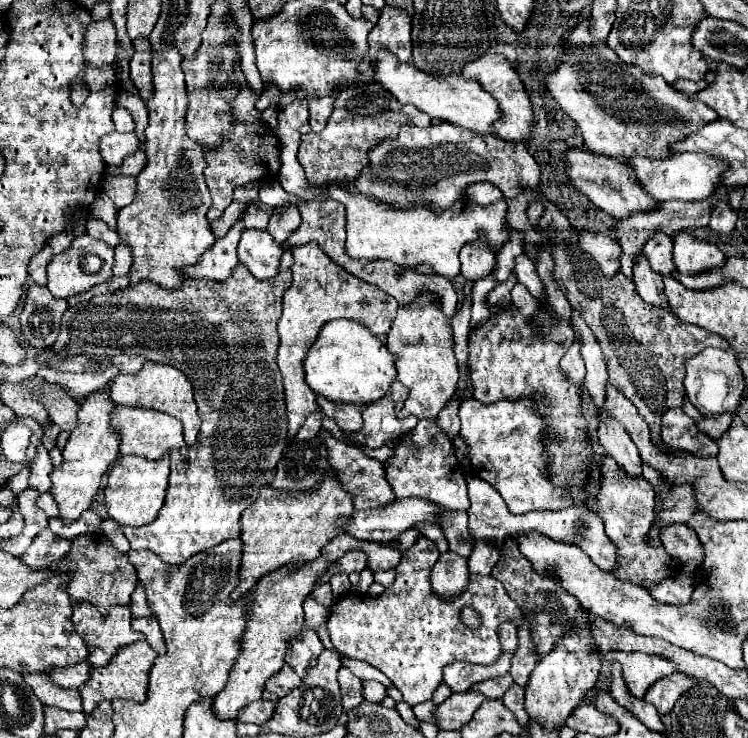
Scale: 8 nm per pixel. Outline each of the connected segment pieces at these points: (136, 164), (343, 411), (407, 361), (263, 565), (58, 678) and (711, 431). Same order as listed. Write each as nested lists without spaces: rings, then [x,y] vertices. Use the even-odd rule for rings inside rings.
[[[135,128],[135,132],[137,132],[137,138],[139,138],[139,148],[123,162],[121,174],[125,174],[125,176],[137,176],[143,170],[143,166],[147,164],[147,156],[145,156],[145,130]]]
[[[317,396],[317,404],[319,408],[325,412],[327,418],[333,418],[341,430],[345,430],[347,434],[355,434],[363,428],[363,418],[359,412],[363,412],[367,408],[367,404],[337,404],[337,402],[329,402],[327,398]]]
[[[421,292],[409,306],[401,306],[387,334],[387,348],[397,356],[397,380],[409,388],[409,398],[399,414],[399,418],[407,418],[415,414],[417,418],[435,420],[439,410],[453,398],[457,390],[459,370],[453,354],[453,330],[449,324],[449,316],[441,312],[439,294]]]
[[[325,480],[317,490],[311,492],[287,492],[287,490],[271,490],[261,488],[259,498],[241,514],[241,542],[243,542],[243,558],[239,566],[239,586],[233,590],[233,600],[245,596],[255,582],[271,570],[293,566],[301,568],[305,562],[319,558],[321,548],[329,538],[341,534],[333,528],[335,520],[353,512],[353,502],[349,492],[343,490],[339,482]]]
[[[77,662],[67,668],[51,668],[47,670],[51,680],[57,682],[63,688],[79,688],[87,678],[89,678],[89,664],[87,662]]]
[[[721,414],[719,418],[701,418],[697,422],[697,428],[717,440],[729,428],[729,424],[731,424],[731,414]]]

